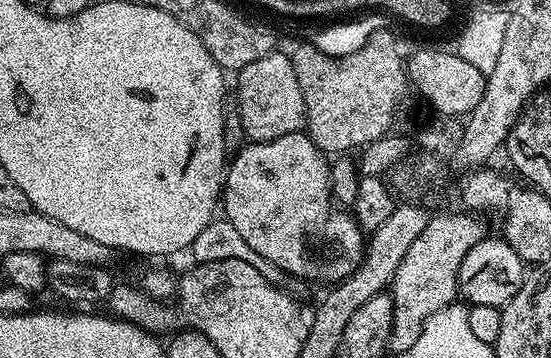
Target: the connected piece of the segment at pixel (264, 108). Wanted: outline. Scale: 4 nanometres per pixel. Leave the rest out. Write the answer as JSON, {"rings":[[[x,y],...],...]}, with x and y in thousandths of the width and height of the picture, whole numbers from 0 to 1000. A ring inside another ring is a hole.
{"rings":[[[499,140],[465,173],[450,173],[430,204],[432,299],[428,316],[441,335],[446,391],[499,391],[515,385],[515,374],[550,366],[555,344],[552,263],[544,263],[544,229],[537,229],[537,196],[526,156]]]}

